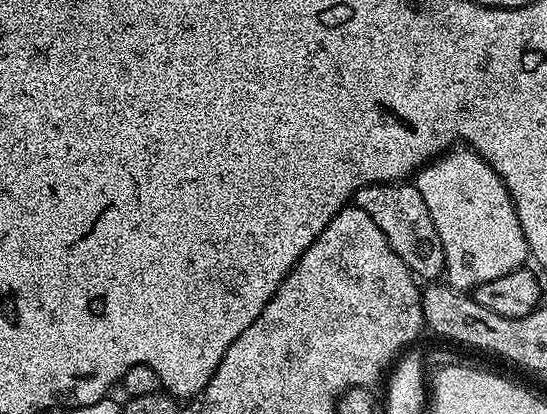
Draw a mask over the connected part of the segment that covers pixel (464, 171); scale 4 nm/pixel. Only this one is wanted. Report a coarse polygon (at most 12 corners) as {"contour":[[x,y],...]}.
{"contour":[[454,148],[415,184],[444,277],[472,292],[530,257],[508,188]]}

